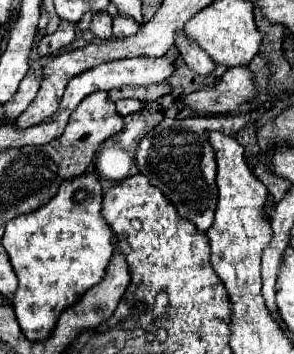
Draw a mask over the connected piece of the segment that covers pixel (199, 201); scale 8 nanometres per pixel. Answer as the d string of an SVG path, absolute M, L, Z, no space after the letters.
M263 106L253 112L253 114L243 114L243 116L227 116L227 118L199 118L199 116L189 116L189 118L163 118L149 134L145 134L137 146L135 160L137 168L141 174L147 174L149 182L159 188L171 204L177 208L179 216L193 222L197 232L205 234L215 216L217 208L217 184L215 184L215 158L213 158L213 148L209 146L207 132L209 130L219 130L225 134L235 134L239 132L247 120L259 118L263 114Z

